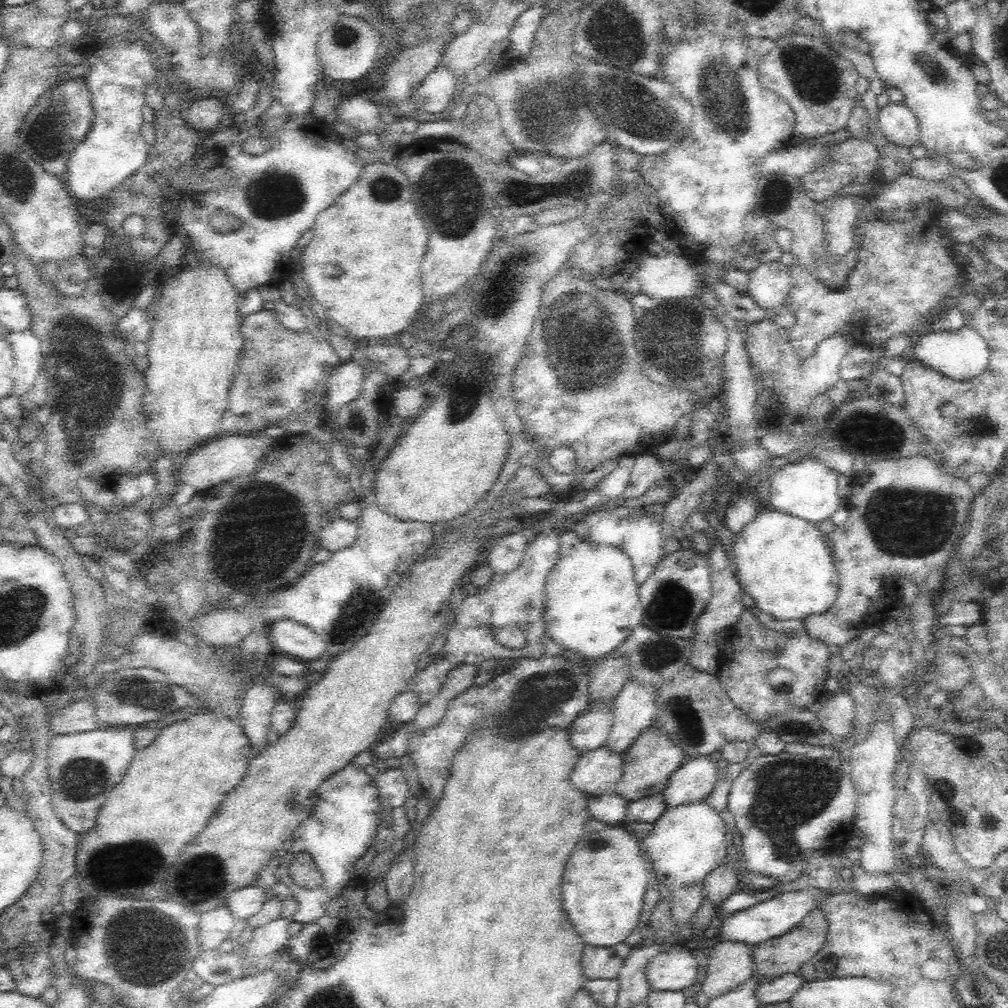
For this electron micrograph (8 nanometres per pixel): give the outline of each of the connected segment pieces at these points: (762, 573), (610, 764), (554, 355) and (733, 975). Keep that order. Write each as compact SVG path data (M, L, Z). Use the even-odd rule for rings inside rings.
M782 511L759 512L729 547L733 569L755 606L776 620L803 620L826 612L836 600L839 573L824 534L806 520Z
M608 748L581 753L581 758L570 774L571 784L590 796L610 793L623 774L622 754Z
M565 269L554 279L548 281L543 288L540 308L538 314L535 316L532 332L530 332L530 336L528 336L528 346L526 346L524 356L520 357L519 363L514 371L513 397L516 402L518 417L522 419L522 424L524 424L524 431L528 432L528 435L534 436L532 439L538 443L538 454L536 454L533 468L536 474L543 480L545 489L556 492L556 494L562 496L562 498L569 499L569 493L574 494L577 488L581 488L581 486L576 487L576 479L578 479L578 477L581 478L582 474L586 472L592 472L596 466L602 464L602 462L614 455L635 456L644 453L653 454L656 448L672 440L676 423L682 416L690 415L694 404L699 401L699 396L693 394L693 392L686 392L686 390L680 390L673 386L663 384L652 384L652 382L646 378L644 368L642 368L640 364L636 364L638 356L636 356L636 352L632 350L634 346L630 344L635 336L635 320L634 305L624 294L620 294L620 292L615 290L608 291L597 288L592 284L592 281L585 280L584 274ZM560 446L570 446L570 448L574 450L577 469L571 474L558 473L548 463L551 452L554 448L560 448Z
M732 941L712 942L706 965L706 978L698 990L714 998L754 979L752 947Z

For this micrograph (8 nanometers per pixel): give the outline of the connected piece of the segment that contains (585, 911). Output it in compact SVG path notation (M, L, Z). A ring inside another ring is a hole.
M608 825L599 831L587 832L576 844L566 870L564 882L560 886L562 892L562 908L566 910L570 922L574 924L576 932L582 936L586 945L590 947L612 947L625 940L632 934L632 930L639 924L640 910L647 890L650 866L644 855L642 844L638 836L634 836L620 826Z

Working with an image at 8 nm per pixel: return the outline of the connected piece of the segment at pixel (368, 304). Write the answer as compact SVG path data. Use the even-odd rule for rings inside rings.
M388 157L365 165L360 178L316 218L312 230L314 236L307 242L301 258L305 282L303 292L311 299L314 296L314 303L324 304L324 320L332 320L344 327L348 337L354 340L386 338L406 330L414 314L424 304L424 294L420 290L420 262L428 246L428 230L412 202L408 176ZM328 264L334 268L332 274L326 272Z

